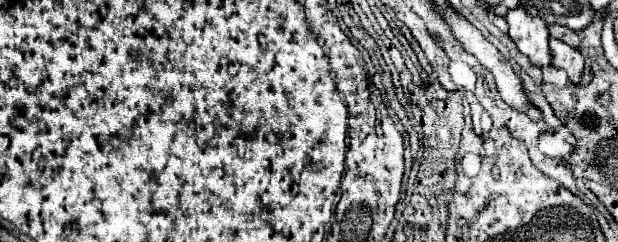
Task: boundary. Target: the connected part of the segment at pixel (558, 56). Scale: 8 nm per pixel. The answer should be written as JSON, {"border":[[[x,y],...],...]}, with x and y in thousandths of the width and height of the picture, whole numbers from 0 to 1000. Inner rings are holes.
{"border":[[[890,157],[890,207],[893,207],[893,273],[916,289],[926,347],[932,347],[945,289],[942,215],[935,198],[913,182],[909,165],[900,165],[900,157]]]}

